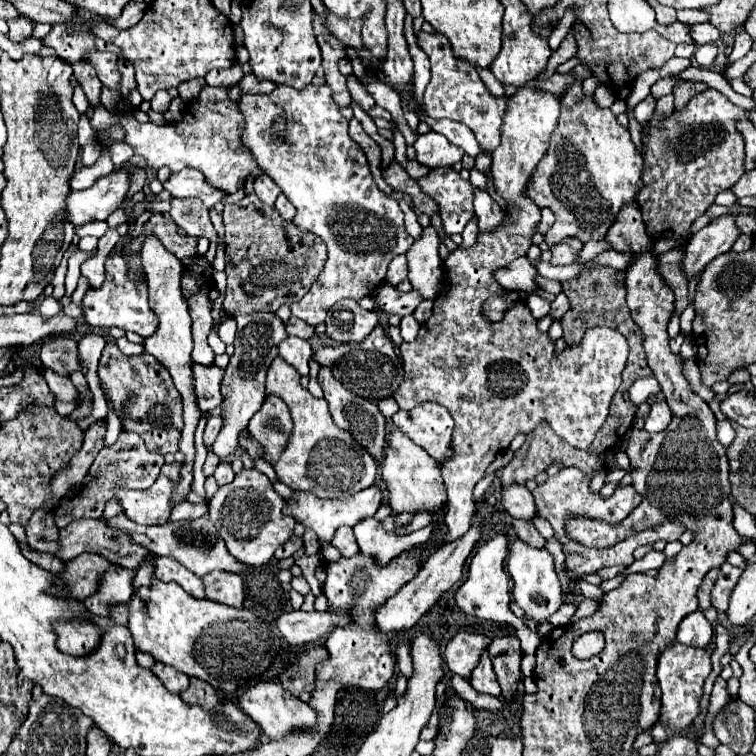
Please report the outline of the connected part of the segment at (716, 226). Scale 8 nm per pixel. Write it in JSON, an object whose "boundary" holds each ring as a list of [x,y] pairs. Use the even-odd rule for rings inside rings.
{"boundary":[[[723,215],[713,219],[707,227],[697,231],[685,247],[685,257],[681,261],[681,273],[691,281],[697,277],[707,263],[711,263],[721,253],[729,251],[739,235],[735,227],[735,215]]]}

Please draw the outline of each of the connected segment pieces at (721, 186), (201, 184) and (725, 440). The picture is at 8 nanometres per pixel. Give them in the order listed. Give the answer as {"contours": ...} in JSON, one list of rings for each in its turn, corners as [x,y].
{"contours":[[[[705,89],[697,93],[683,111],[671,117],[653,115],[641,127],[643,143],[643,185],[637,193],[647,233],[651,239],[685,239],[691,225],[713,205],[719,191],[733,187],[745,173],[745,147],[735,131],[735,121],[747,117],[745,109],[733,105],[721,91]]],[[[183,169],[179,173],[171,173],[169,179],[163,183],[163,187],[171,193],[171,197],[197,197],[207,207],[213,207],[223,197],[227,197],[221,191],[215,191],[205,183],[205,177],[197,169]]],[[[719,421],[717,423],[717,439],[723,443],[723,447],[729,447],[735,439],[735,431],[729,421]]]]}

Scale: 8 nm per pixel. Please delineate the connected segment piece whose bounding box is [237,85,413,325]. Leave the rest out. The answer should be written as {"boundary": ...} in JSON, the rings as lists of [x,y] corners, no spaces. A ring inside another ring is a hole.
{"boundary":[[[277,85],[277,89],[269,95],[241,95],[237,107],[245,117],[241,141],[255,159],[257,167],[281,187],[285,197],[297,209],[293,223],[299,227],[299,231],[313,233],[321,237],[323,243],[327,245],[329,259],[325,263],[325,269],[321,271],[309,293],[301,301],[289,305],[295,317],[311,325],[319,325],[325,321],[327,311],[337,301],[347,297],[359,301],[375,293],[377,287],[383,285],[385,281],[385,271],[389,261],[397,255],[407,253],[407,249],[413,245],[413,237],[409,237],[405,231],[403,211],[399,207],[399,201],[379,191],[373,179],[367,179],[367,175],[371,175],[367,155],[347,135],[347,119],[341,115],[341,109],[333,101],[331,89],[327,85],[321,87],[309,85],[305,89]],[[277,117],[283,117],[287,121],[287,127],[283,131],[273,131],[273,121]]]}

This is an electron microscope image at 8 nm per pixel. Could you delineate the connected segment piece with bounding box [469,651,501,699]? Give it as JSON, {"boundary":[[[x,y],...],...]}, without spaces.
{"boundary":[[[485,651],[485,655],[481,655],[481,663],[473,669],[473,675],[471,675],[471,687],[479,693],[487,693],[487,695],[493,695],[497,699],[501,699],[501,687],[495,679],[495,673],[493,673],[493,667],[491,667],[491,659]]]}

